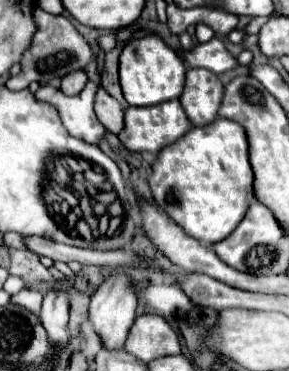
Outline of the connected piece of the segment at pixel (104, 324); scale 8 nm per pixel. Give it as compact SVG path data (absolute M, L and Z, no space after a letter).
M114 273L104 279L98 291L92 295L90 301L90 315L88 315L94 333L98 335L100 343L108 351L120 351L128 337L128 331L136 319L136 293L130 287L130 281L124 273Z

